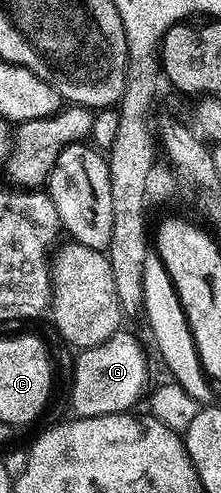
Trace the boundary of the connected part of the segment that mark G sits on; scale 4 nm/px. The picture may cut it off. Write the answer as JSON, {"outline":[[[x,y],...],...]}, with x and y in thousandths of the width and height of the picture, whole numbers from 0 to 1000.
{"outline":[[[511,677],[430,702],[385,704],[335,734],[335,777],[317,783],[317,824],[357,848],[575,838],[665,789],[661,722],[588,677]]]}

